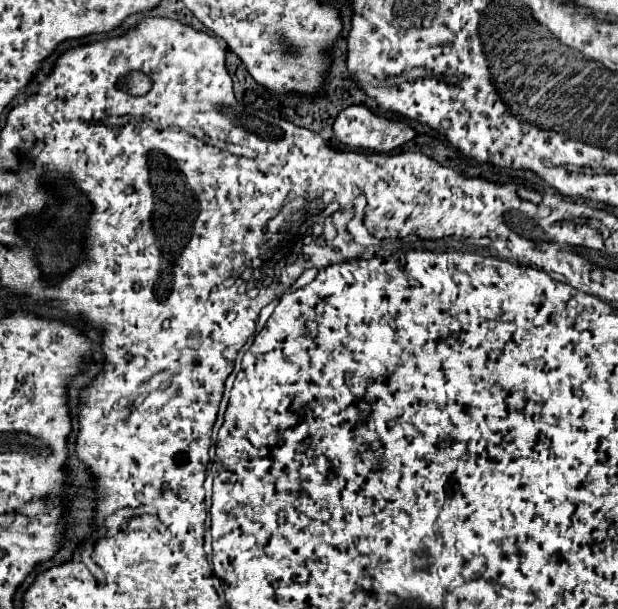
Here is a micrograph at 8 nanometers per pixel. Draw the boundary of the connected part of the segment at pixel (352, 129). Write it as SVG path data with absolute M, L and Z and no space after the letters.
M353 104L341 110L333 122L333 132L337 142L371 152L391 152L415 136L415 130L407 124L379 118L363 104Z

